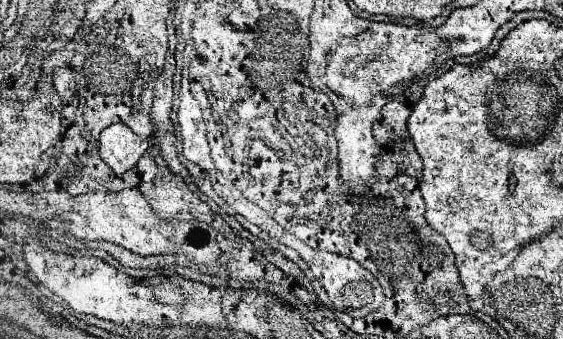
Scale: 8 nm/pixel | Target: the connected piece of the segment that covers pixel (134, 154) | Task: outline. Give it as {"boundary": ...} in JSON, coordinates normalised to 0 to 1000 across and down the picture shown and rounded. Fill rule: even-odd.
{"boundary":[[[197,366],[179,389],[176,460],[204,513],[218,513],[243,490],[261,431],[265,419],[247,407],[222,366]]]}

